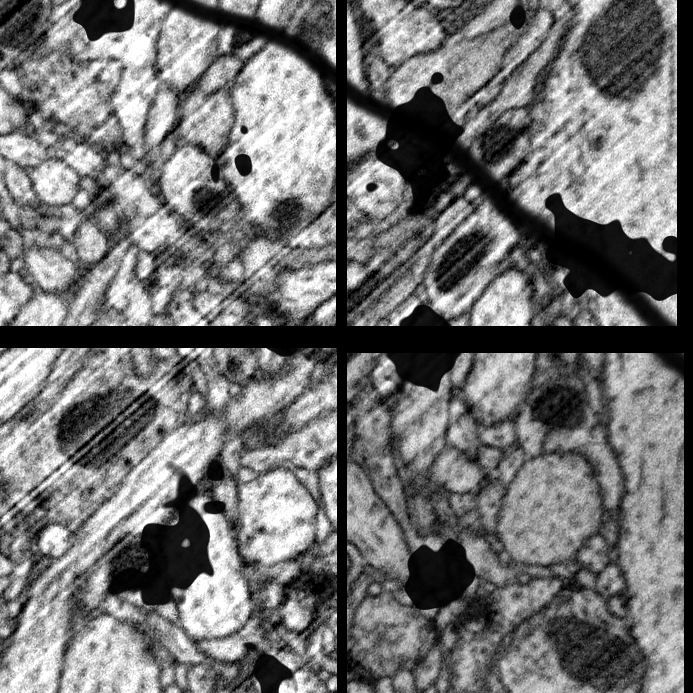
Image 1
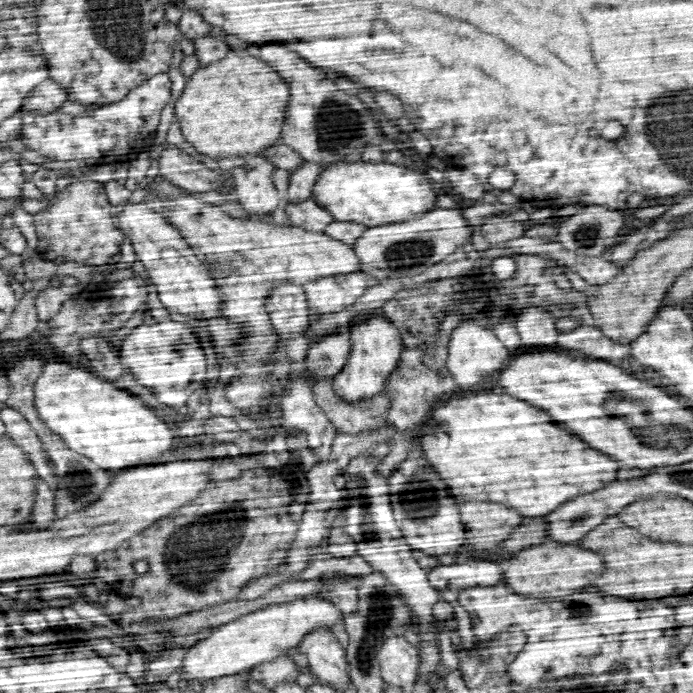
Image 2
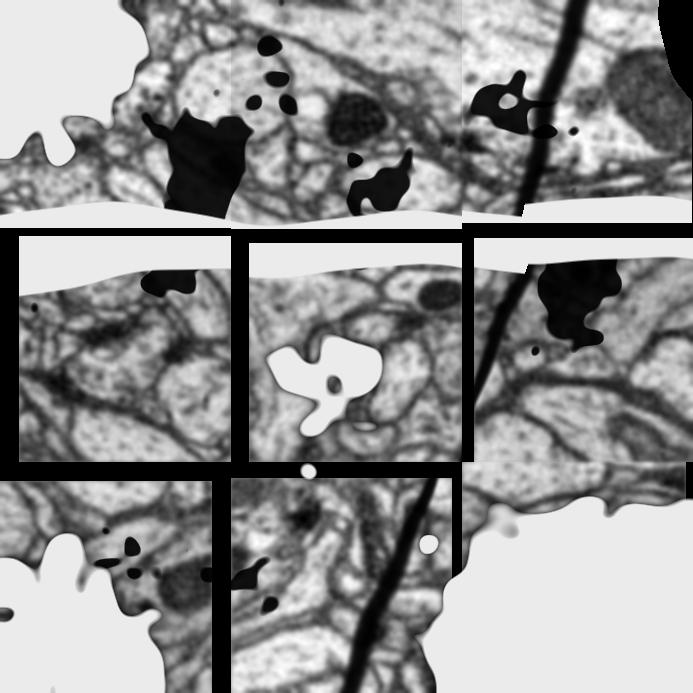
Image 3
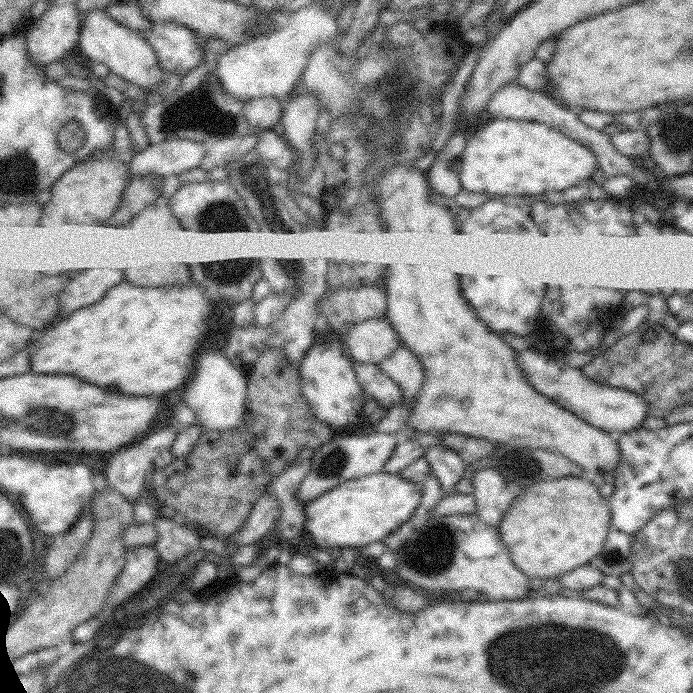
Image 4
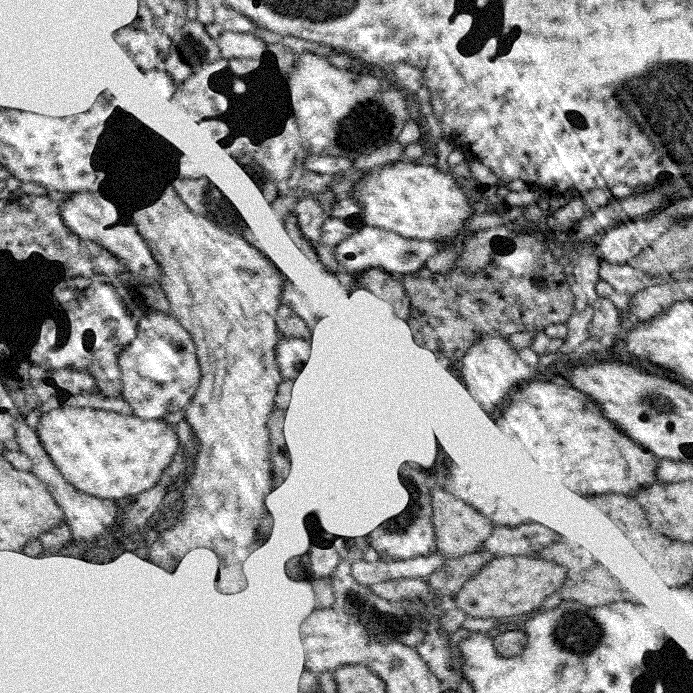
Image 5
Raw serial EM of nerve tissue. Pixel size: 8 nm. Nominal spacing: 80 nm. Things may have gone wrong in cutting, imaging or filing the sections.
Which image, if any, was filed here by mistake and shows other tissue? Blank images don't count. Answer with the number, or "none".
none

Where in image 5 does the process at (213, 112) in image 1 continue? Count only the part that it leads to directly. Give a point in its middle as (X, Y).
(460, 529)

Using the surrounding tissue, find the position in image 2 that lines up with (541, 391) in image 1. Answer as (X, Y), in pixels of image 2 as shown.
(346, 144)

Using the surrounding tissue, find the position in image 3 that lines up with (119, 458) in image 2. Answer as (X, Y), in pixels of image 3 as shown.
(111, 500)

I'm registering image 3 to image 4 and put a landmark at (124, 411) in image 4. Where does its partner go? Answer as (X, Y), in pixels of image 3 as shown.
(568, 414)

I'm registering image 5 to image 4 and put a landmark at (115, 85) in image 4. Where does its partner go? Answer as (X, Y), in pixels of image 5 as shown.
(444, 677)

